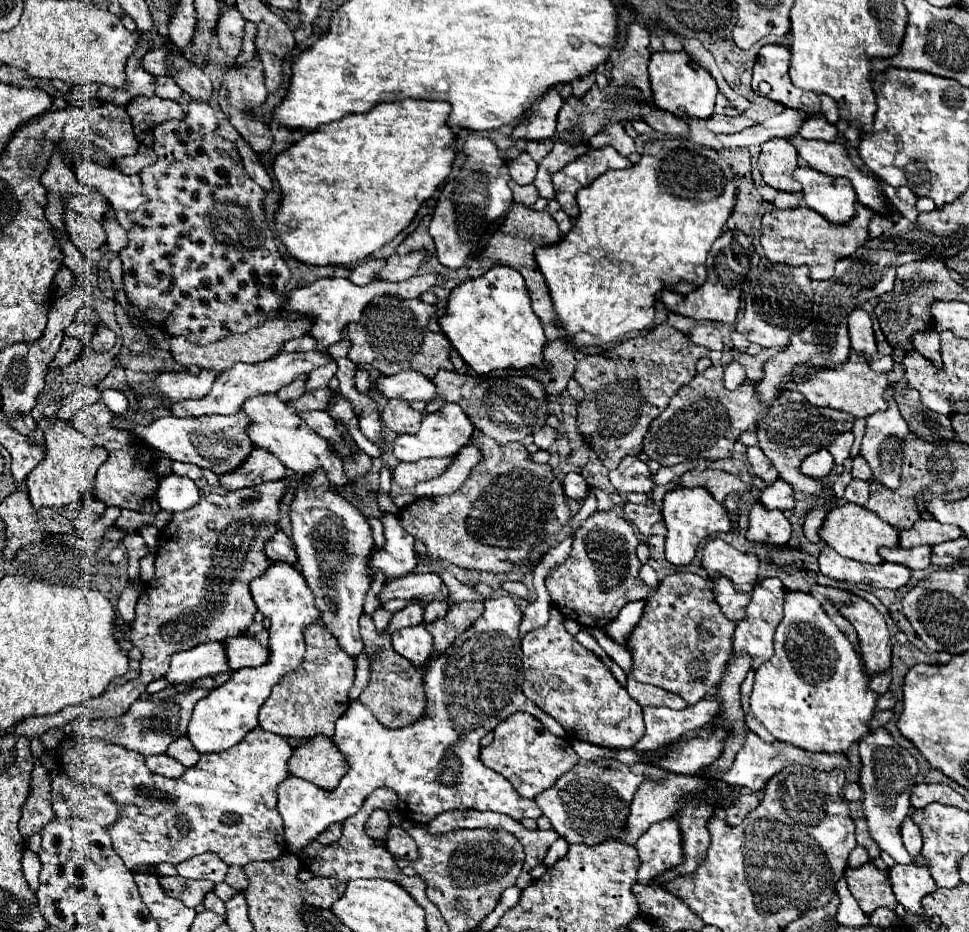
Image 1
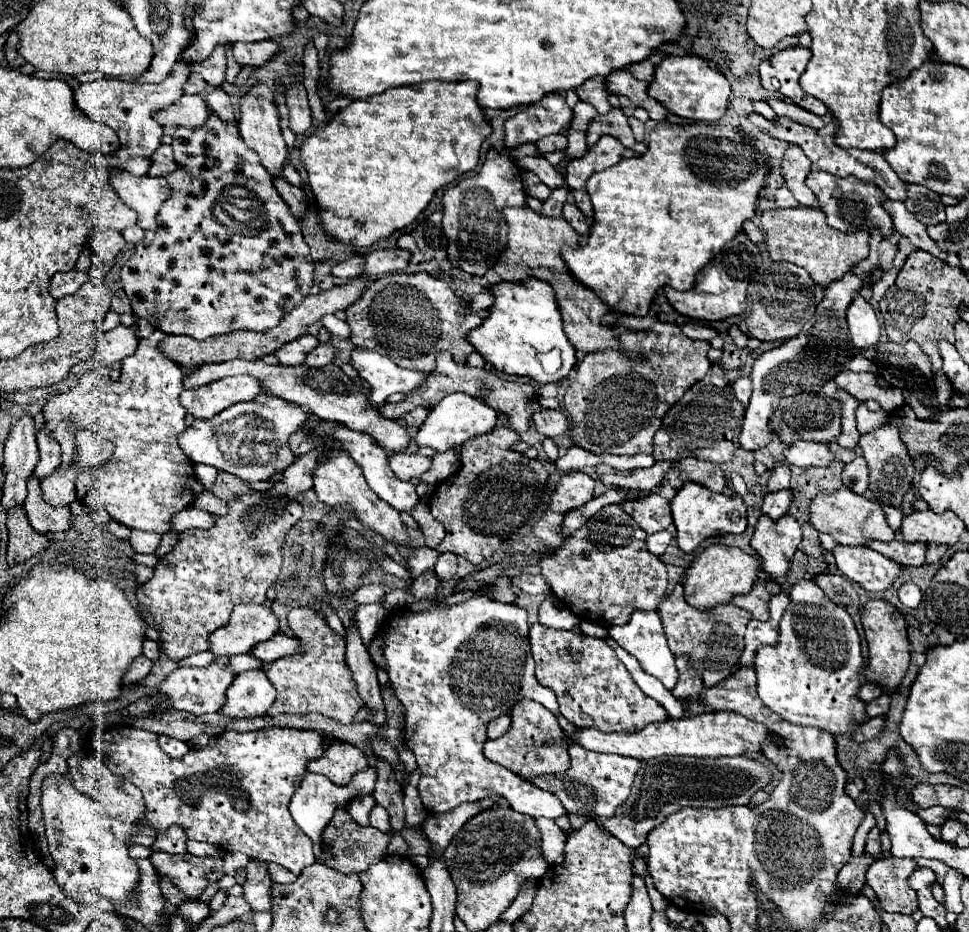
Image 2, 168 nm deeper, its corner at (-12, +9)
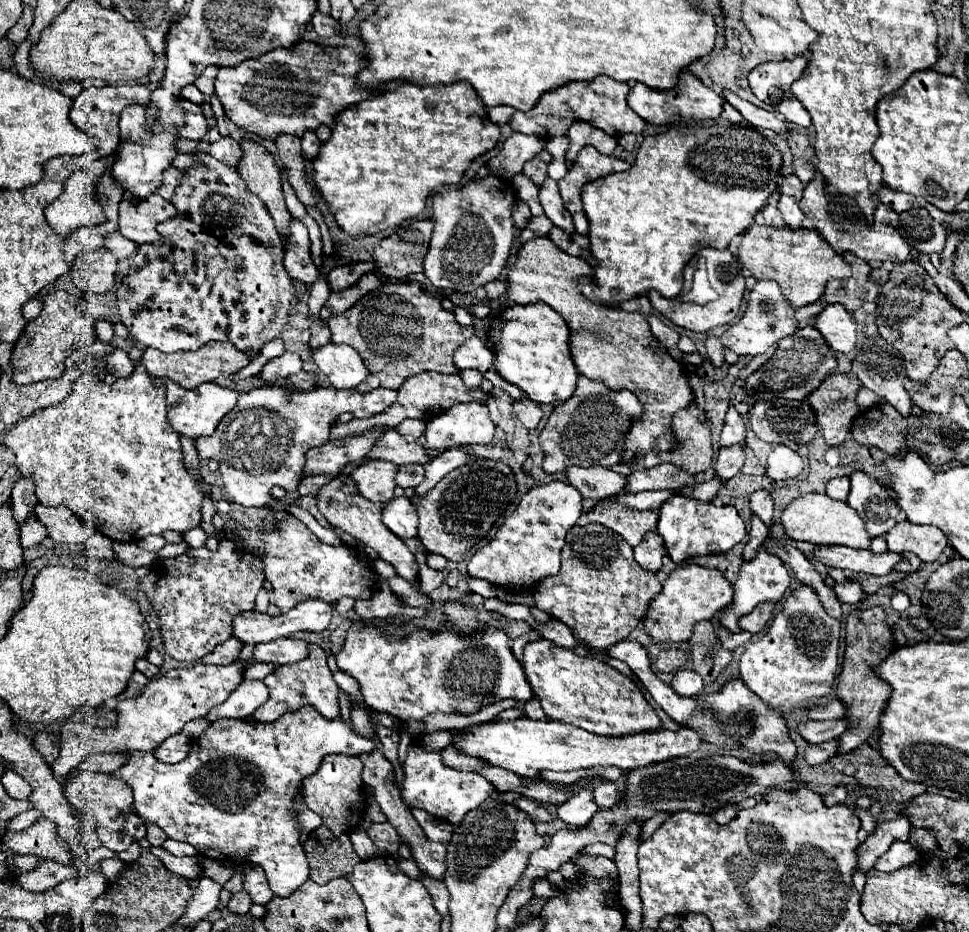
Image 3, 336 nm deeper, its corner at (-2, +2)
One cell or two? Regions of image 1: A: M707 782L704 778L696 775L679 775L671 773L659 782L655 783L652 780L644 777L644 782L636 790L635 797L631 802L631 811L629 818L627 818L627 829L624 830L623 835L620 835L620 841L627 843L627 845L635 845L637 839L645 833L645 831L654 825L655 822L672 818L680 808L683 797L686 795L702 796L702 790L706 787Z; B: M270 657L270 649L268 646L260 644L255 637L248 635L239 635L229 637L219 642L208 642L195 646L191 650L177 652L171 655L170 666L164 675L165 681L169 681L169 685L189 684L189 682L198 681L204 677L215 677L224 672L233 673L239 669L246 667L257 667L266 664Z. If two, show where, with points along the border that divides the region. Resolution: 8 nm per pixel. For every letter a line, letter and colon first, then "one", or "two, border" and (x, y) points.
A: one
B: two, border (222, 643), (226, 657), (229, 671)

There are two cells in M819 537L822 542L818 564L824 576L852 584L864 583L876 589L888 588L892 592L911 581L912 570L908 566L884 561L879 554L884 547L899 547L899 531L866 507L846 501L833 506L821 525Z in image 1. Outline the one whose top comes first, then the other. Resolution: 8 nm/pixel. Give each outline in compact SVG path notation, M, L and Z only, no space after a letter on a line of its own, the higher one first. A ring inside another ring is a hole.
M846 501L833 506L827 513L819 530L819 537L832 550L835 550L835 553L843 555L844 558L852 558L852 560L873 565L884 561L884 558L880 557L880 549L899 547L899 531L895 527L889 522L884 522L883 518L872 510Z
M824 541L820 543L818 564L824 576L852 584L864 583L876 589L888 588L892 592L911 581L912 570L908 566L887 561L876 565L855 561L835 553Z

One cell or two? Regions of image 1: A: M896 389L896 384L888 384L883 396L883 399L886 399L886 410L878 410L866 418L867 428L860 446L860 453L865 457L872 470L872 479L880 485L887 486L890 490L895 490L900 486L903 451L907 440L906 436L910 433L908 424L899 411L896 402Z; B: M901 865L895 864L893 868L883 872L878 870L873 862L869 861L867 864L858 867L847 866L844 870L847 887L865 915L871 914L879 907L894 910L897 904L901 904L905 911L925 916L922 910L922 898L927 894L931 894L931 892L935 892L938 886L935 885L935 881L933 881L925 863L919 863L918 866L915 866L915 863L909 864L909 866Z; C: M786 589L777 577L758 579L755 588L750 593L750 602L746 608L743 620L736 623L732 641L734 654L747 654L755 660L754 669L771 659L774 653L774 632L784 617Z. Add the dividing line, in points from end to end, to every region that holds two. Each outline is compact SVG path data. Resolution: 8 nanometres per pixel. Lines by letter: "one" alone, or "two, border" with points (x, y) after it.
A: one
B: two, border (887, 872), (893, 895), (898, 903)
C: one

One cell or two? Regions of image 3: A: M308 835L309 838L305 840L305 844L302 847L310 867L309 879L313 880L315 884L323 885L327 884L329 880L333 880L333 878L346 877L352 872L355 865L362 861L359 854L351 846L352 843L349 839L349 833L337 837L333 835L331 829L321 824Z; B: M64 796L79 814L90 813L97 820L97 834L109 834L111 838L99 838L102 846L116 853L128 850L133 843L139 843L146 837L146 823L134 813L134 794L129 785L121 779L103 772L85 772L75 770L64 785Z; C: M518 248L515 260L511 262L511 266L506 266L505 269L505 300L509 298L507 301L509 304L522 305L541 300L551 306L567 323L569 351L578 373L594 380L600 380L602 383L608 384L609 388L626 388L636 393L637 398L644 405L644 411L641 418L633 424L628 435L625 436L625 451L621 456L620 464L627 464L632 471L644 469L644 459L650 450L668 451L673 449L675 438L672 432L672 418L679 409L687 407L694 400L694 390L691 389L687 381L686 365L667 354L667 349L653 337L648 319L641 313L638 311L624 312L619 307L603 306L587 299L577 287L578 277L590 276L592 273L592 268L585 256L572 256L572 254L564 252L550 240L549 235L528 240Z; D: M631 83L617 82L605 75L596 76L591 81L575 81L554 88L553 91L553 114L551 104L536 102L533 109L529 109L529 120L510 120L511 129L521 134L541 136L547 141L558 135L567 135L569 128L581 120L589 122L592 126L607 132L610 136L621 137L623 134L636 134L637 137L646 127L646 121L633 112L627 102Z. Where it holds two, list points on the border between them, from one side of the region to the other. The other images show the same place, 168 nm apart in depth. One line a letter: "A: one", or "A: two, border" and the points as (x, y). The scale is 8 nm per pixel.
A: one
B: one
C: one
D: one

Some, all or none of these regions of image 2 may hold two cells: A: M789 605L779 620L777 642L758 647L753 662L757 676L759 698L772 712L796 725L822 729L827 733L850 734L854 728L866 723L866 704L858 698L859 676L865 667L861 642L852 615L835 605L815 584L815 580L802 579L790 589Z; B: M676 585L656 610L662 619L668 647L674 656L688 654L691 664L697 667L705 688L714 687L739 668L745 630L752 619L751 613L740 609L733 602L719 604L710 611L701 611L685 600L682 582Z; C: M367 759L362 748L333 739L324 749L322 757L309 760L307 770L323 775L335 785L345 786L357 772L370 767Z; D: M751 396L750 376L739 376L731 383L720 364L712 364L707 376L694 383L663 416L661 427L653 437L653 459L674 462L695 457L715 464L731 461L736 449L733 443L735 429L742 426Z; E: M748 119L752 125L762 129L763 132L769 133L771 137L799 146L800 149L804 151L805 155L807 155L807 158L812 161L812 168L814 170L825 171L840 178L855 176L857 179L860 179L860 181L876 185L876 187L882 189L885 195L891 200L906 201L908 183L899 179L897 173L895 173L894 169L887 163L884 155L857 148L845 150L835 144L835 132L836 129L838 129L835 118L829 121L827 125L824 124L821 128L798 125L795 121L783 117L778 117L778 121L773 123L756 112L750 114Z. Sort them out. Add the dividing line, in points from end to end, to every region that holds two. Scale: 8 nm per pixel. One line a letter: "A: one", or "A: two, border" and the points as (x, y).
A: one
B: one
C: one
D: two, border (732, 383), (734, 396), (745, 408)
E: one

